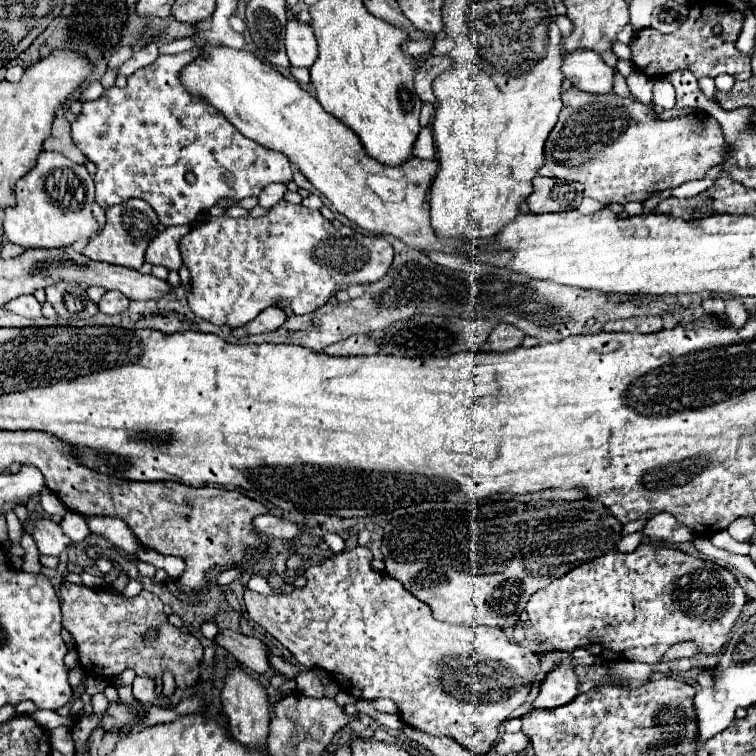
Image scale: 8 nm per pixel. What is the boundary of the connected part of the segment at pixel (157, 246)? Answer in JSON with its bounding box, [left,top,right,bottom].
[146,227,190,269]

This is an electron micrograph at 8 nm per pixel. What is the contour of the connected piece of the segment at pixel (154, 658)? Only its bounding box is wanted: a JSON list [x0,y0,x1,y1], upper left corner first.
[58,583,202,687]

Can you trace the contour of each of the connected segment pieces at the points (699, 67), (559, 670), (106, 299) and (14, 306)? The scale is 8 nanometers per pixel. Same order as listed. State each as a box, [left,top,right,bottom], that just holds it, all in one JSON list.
[[630,3,752,81],[534,665,578,709],[98,291,130,315],[4,295,42,319]]

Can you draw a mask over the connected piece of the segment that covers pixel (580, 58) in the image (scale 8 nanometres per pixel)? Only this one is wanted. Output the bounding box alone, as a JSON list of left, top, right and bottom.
[562,51,616,95]

